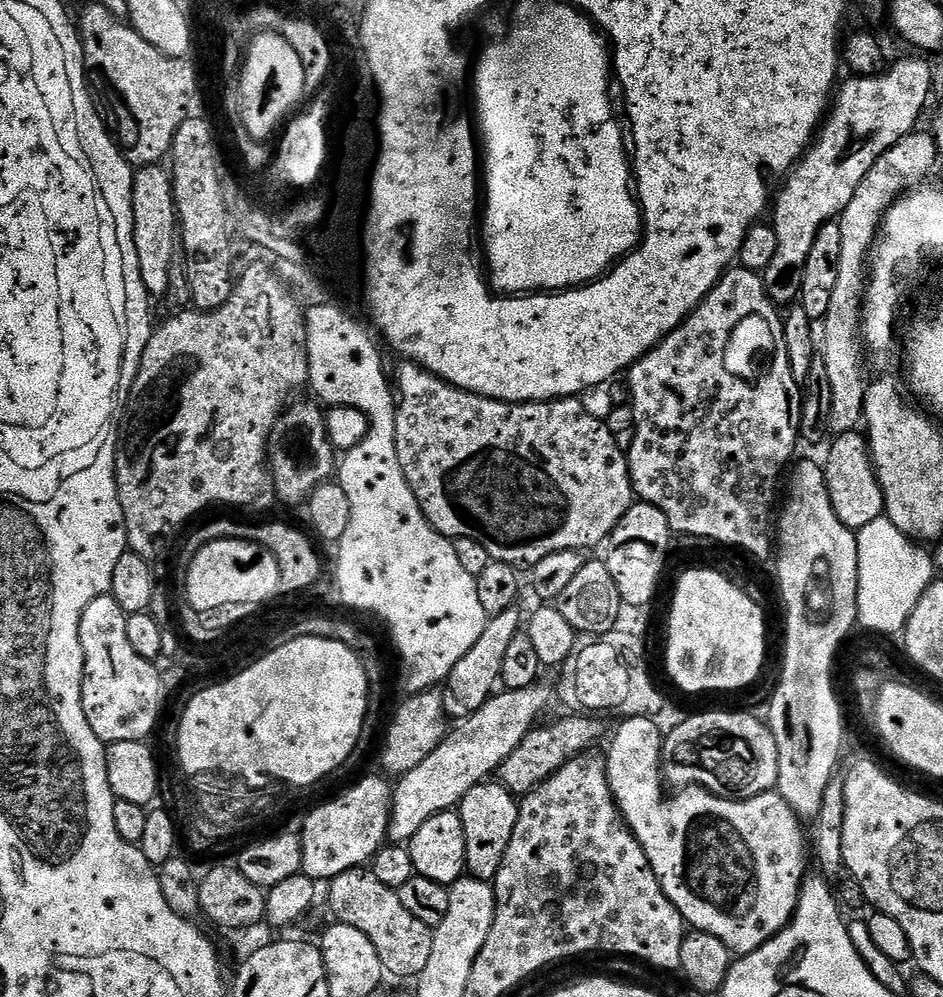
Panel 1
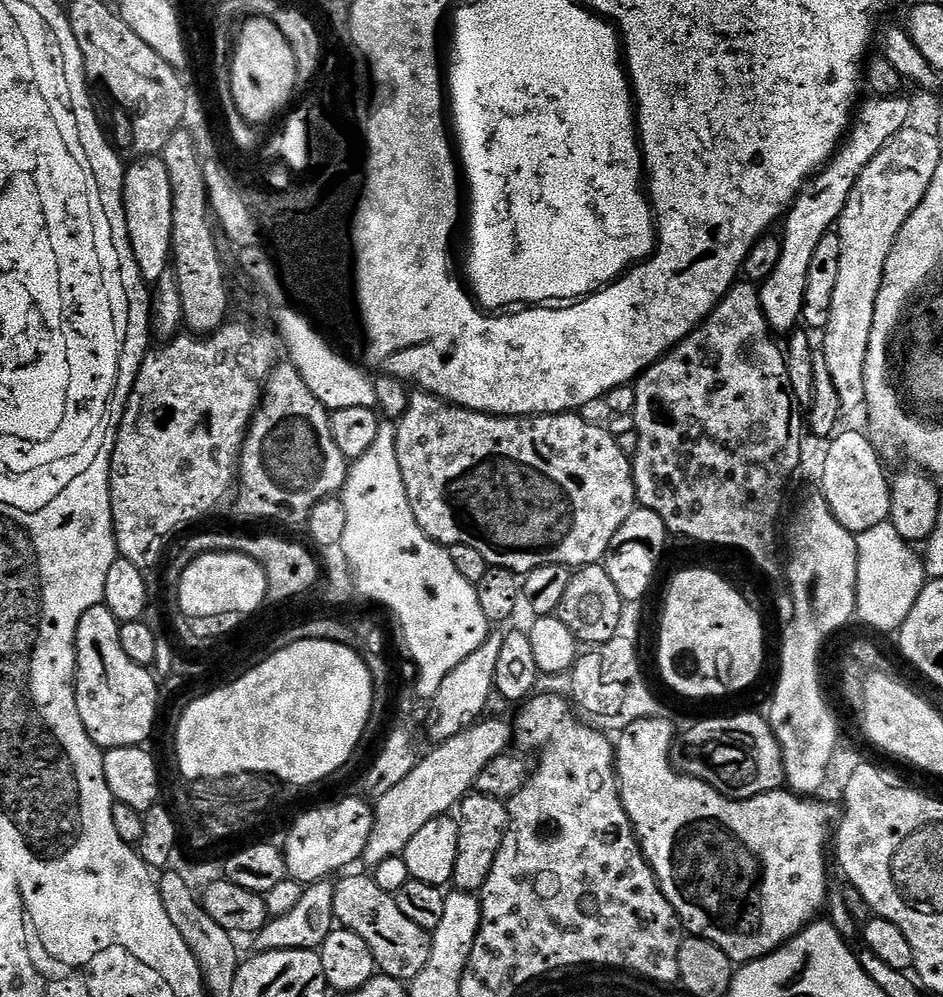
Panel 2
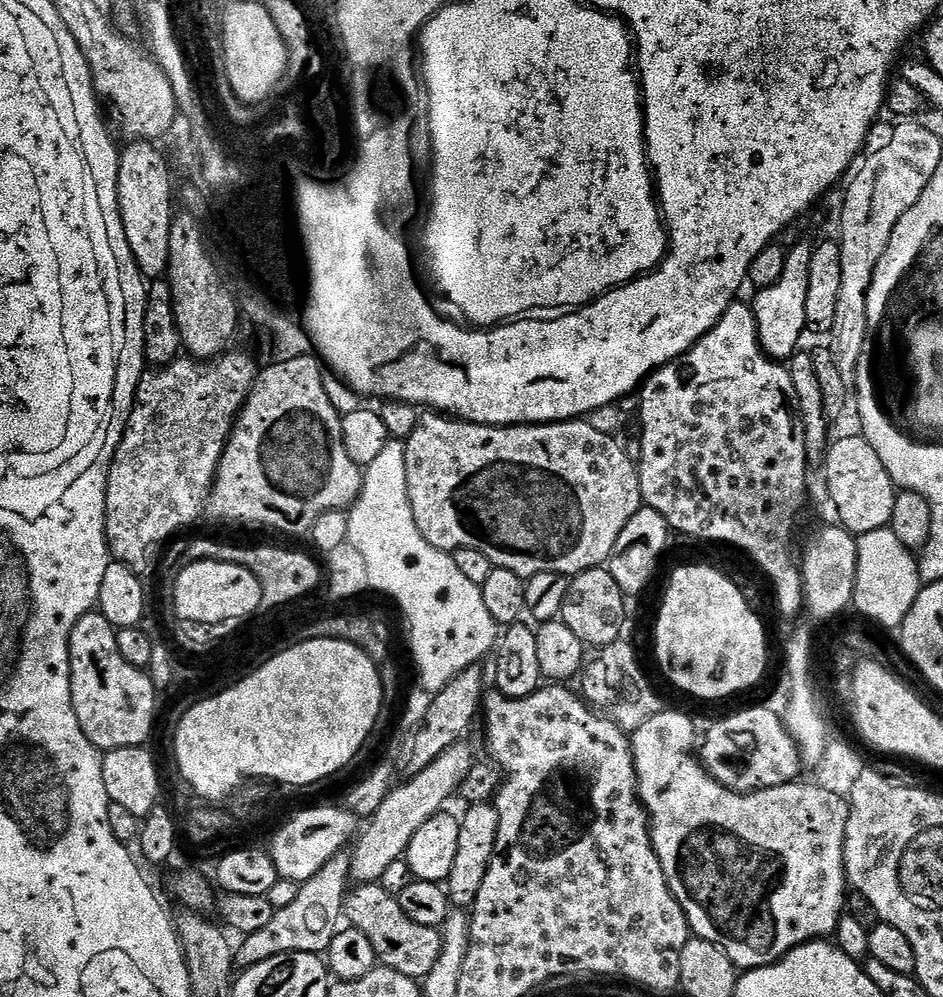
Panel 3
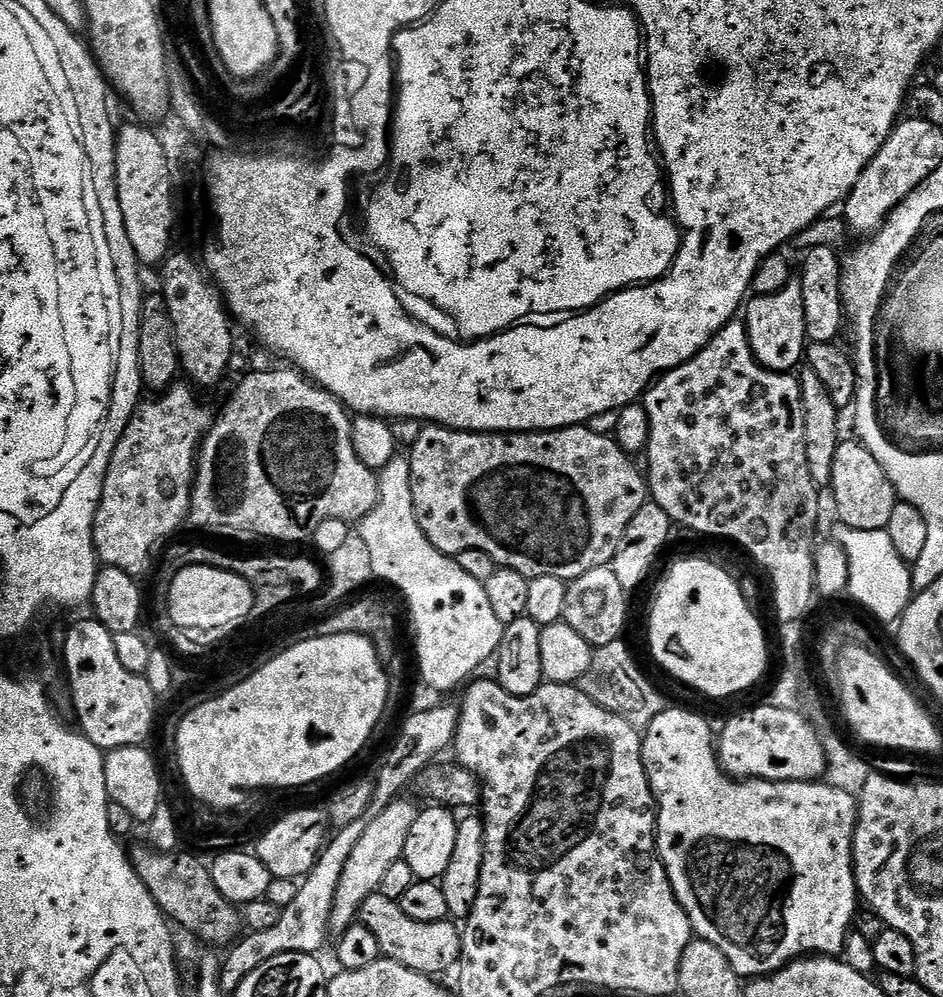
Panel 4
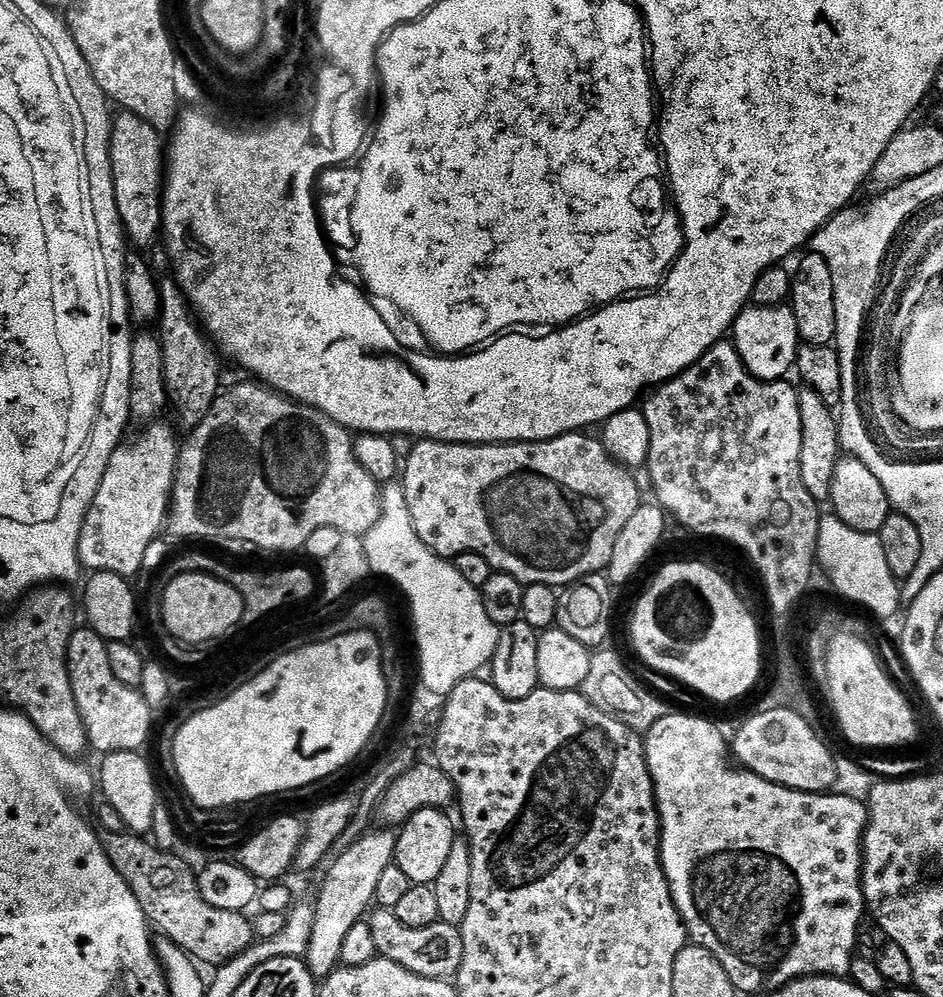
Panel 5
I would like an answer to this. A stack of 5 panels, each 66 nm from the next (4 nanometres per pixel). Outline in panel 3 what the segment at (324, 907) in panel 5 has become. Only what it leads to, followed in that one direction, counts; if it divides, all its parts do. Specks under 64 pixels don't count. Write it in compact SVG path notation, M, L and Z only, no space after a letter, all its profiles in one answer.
M461 742L450 746L422 774L405 779L404 784L397 783L392 792L378 806L376 813L363 825L362 831L355 837L352 854L351 879L357 885L375 884L382 878L382 873L393 862L405 859L410 838L426 826L430 818L434 818L445 807L444 804L451 796L455 797L460 790L460 783L472 772L474 759L472 760L472 748L468 742Z

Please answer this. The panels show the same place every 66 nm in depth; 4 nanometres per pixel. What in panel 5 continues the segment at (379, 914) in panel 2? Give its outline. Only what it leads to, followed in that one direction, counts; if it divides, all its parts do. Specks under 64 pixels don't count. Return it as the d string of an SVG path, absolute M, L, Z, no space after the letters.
M376 908L367 917L370 930L374 930L374 946L383 959L398 962L406 970L431 980L451 981L462 966L464 943L459 928L449 924L431 924L425 928L411 928L403 924L391 908Z

